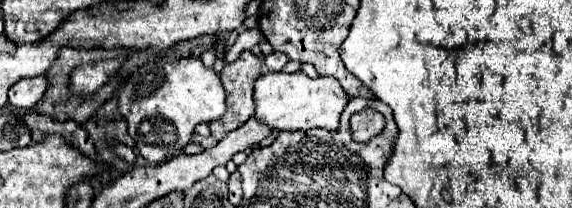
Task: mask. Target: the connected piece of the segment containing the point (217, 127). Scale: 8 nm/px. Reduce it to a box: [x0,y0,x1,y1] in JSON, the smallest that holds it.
[208,51,260,137]

